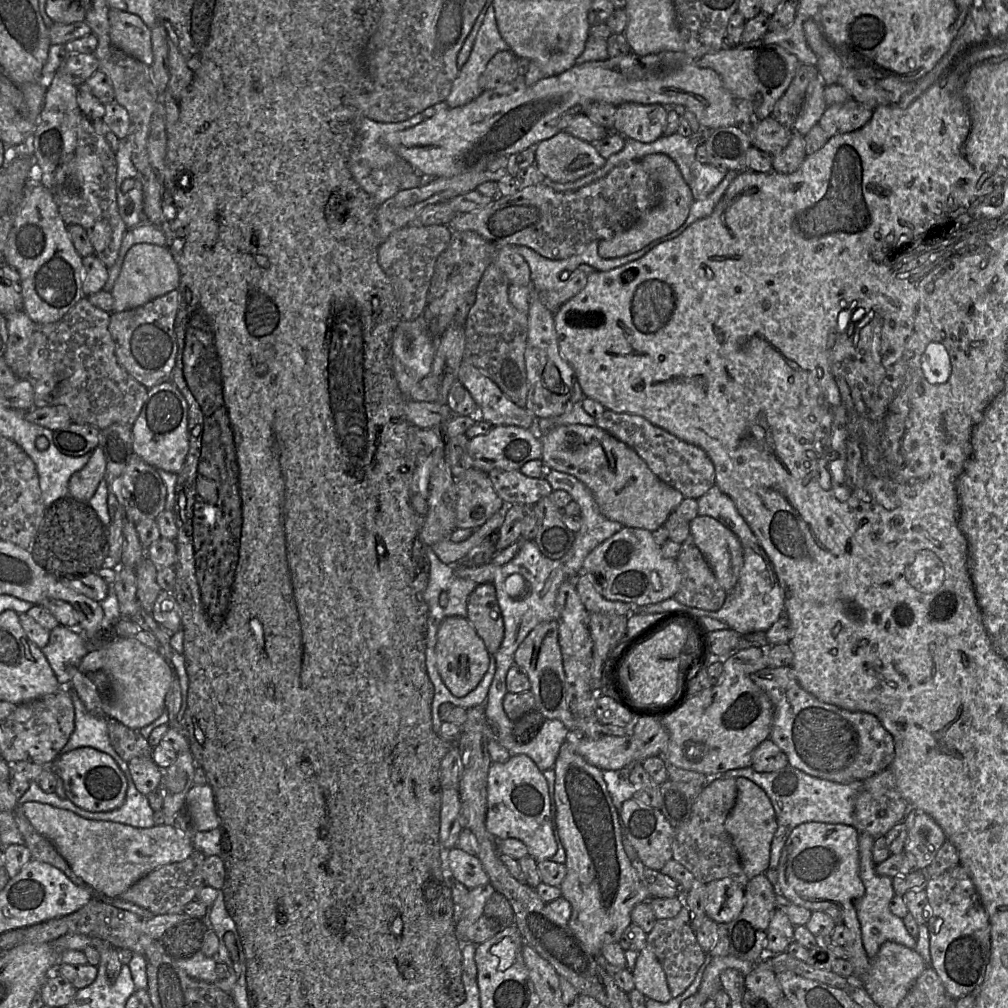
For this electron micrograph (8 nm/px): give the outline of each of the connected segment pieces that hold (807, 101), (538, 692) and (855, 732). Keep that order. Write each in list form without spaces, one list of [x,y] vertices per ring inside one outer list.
[[[820,77],[814,79],[808,86],[802,107],[795,120],[793,131],[805,135],[818,123],[827,104],[824,99],[824,86]]]
[[[556,620],[540,623],[528,634],[514,654],[514,665],[520,667],[530,681],[530,691],[535,698],[535,709],[545,719],[561,721],[571,735],[579,735],[567,703],[567,680]]]
[[[791,666],[765,667],[752,680],[773,705],[769,738],[785,752],[790,766],[820,779],[850,783],[880,773],[893,761],[893,737],[876,716],[820,701],[800,686]]]

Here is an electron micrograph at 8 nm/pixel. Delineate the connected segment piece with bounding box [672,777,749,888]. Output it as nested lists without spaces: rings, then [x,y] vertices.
[[[717,777],[710,781],[695,800],[690,818],[683,825],[674,828],[672,858],[690,871],[695,880],[705,885],[722,878],[730,878],[745,888],[749,881],[739,853],[724,825],[736,799],[736,780]]]

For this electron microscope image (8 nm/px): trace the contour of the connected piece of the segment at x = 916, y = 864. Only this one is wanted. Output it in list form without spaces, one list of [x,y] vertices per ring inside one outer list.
[[[909,808],[903,821],[908,831],[903,853],[909,859],[912,871],[923,871],[946,841],[945,833],[930,815],[920,809]]]

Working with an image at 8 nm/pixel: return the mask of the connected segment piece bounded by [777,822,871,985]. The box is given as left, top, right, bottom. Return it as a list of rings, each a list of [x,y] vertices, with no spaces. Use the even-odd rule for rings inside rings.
[[[806,822],[798,825],[789,835],[782,850],[778,867],[778,893],[787,901],[804,907],[811,912],[826,912],[831,906],[839,906],[842,910],[844,925],[849,930],[849,941],[845,948],[849,960],[854,967],[854,983],[862,984],[863,979],[871,968],[871,959],[868,957],[862,942],[861,924],[856,912],[856,904],[865,895],[865,887],[859,874],[859,842],[860,833],[852,825],[830,824],[822,822]]]

